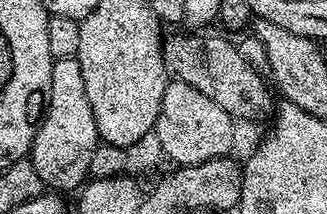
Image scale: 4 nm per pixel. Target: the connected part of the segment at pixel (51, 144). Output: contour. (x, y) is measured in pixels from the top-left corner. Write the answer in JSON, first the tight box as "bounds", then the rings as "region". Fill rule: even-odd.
{"bounds":[31,57,99,191],"region":[[[58,57],[51,67],[51,91],[45,116],[33,140],[31,160],[39,171],[42,186],[53,191],[80,190],[90,176],[89,168],[99,138],[91,103],[87,103],[87,87],[83,87],[83,67],[76,57]]]}

